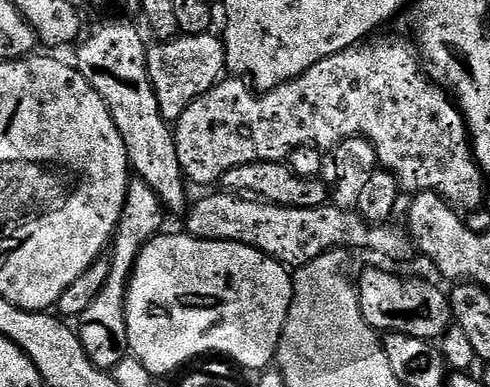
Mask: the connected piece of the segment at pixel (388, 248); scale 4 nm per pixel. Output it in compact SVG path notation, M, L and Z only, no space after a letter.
M218 190L218 193L204 196L189 207L184 228L193 238L241 242L256 250L261 250L262 253L277 258L283 263L287 258L304 258L308 262L312 262L318 256L335 251L337 248L344 248L340 246L353 246L356 250L373 250L374 253L385 254L388 258L400 258L407 250L410 250L409 235L401 227L400 231L398 227L390 226L392 224L373 224L356 213L355 209L343 210L340 206L332 205L325 204L310 208L280 206L278 203L265 202L251 196Z

